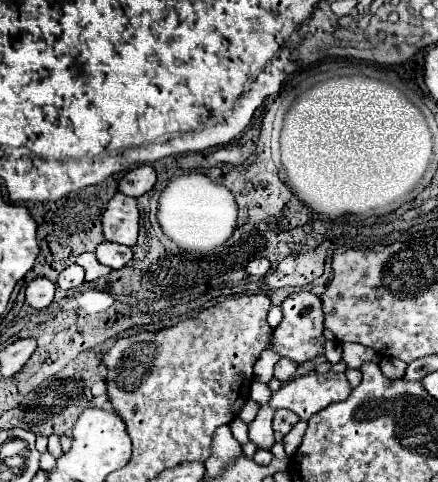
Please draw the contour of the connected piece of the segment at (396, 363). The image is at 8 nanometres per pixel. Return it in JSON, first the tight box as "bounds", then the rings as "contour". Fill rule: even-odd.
{"bounds":[380,356,406,378],"contour":[[[384,356],[382,360],[380,360],[380,370],[388,376],[388,378],[402,378],[404,376],[404,372],[406,372],[406,362],[402,362],[402,360],[398,360],[398,358],[388,358],[388,356]]]}

